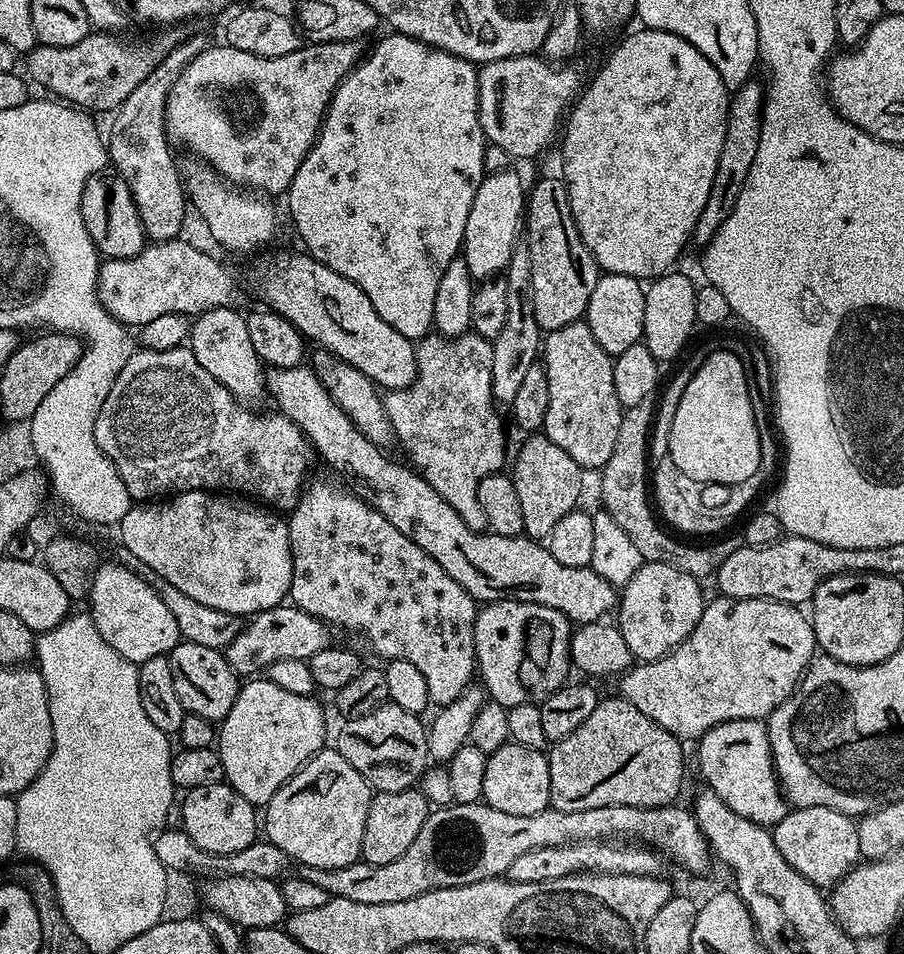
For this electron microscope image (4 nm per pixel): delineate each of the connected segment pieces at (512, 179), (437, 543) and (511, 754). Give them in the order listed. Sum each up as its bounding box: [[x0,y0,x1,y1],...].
[[462,171,526,282],[266,367,617,626],[482,742,550,814]]

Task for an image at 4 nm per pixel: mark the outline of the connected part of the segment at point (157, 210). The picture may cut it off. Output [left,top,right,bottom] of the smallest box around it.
[106,36,206,243]

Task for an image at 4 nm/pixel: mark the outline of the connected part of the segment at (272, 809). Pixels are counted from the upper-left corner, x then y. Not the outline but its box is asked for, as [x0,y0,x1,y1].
[262,747,373,868]

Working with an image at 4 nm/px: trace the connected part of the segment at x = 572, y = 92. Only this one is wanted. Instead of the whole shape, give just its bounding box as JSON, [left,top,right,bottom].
[478,54,582,158]

